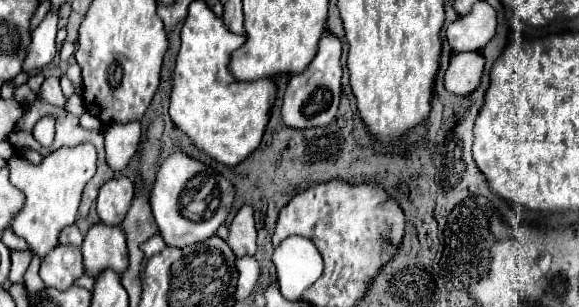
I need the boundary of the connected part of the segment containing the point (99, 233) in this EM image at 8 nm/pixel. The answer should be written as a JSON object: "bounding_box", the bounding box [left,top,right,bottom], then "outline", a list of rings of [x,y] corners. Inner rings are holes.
{"bounding_box":[82,223,128,279],"outline":[[[104,223],[92,225],[84,237],[82,255],[86,275],[96,279],[106,269],[122,275],[128,269],[128,247],[124,231]]]}

